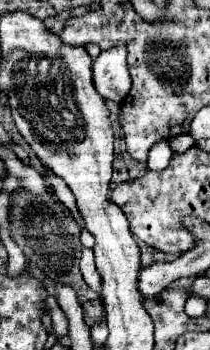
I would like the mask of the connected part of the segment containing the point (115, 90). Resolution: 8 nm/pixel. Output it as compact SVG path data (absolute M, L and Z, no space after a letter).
M119 42L117 46L99 54L99 58L93 62L93 82L103 98L109 98L117 104L125 100L131 90L125 42Z

